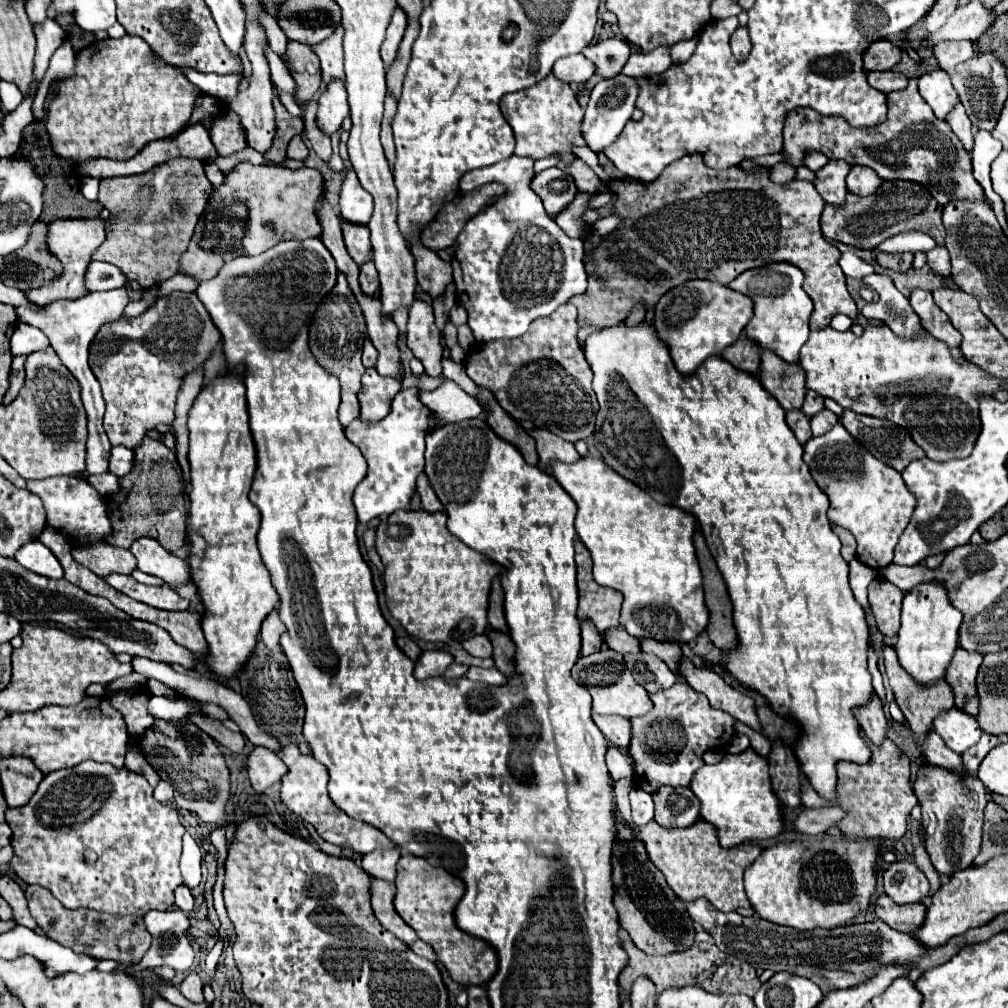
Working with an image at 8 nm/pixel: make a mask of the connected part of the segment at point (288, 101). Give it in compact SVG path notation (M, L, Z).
M274 85L274 90L277 95L279 95L280 101L283 103L287 111L296 117L301 116L302 108L299 104L296 103L295 99L288 93L282 92L277 89Z

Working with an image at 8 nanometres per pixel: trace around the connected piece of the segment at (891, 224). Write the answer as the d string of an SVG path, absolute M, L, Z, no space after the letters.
M883 181L879 185L879 189L869 197L859 197L859 195L847 193L845 205L833 207L827 203L823 209L823 215L821 215L821 231L823 231L825 239L855 245L859 249L871 249L871 245L879 245L885 239L899 235L899 233L907 233L911 229L927 233L937 241L938 249L944 249L944 254L926 254L927 264L931 265L931 269L935 273L949 277L951 262L948 252L945 252L947 231L941 221L941 211L943 211L943 207L933 199L933 195L925 187L921 187L921 183Z

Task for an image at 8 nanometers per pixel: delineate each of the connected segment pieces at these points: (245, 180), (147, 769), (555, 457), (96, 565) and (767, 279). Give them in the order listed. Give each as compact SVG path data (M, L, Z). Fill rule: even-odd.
M239 163L231 173L225 175L225 183L219 191L213 191L209 201L213 205L207 215L207 223L203 229L201 247L211 251L217 243L209 221L219 211L221 205L231 205L235 199L243 201L249 207L249 229L243 239L243 251L247 255L261 255L263 251L275 247L281 241L289 239L309 239L321 235L321 223L317 219L317 205L325 195L325 179L317 169L287 169L287 167L271 167L271 165L251 165ZM211 237L211 239L209 239Z
M131 749L127 751L125 767L127 767L129 771L137 771L139 775L143 775L143 777L149 781L151 787L157 787L157 783L161 781L159 775L157 775L157 771L145 761L145 757L143 757L139 751L131 751Z
M537 429L531 433L531 437L535 437L537 441L537 451L539 451L539 463L543 467L549 467L551 461L565 461L565 463L577 463L577 459L581 459L581 455L577 453L575 445L549 433L543 429Z
M97 543L93 547L73 547L73 557L83 567L91 569L99 577L107 577L111 573L131 575L137 569L137 559L129 549L121 549L109 543Z
M769 263L765 267L749 269L729 283L731 289L749 295L755 301L755 315L747 323L745 333L755 339L761 347L775 351L783 361L795 363L799 349L809 337L809 315L813 311L813 301L803 289L805 275L793 263Z

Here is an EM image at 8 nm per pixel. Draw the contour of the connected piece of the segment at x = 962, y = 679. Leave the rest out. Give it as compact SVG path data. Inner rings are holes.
M957 649L953 655L953 663L947 671L947 681L951 683L955 691L955 707L967 711L969 715L977 715L977 687L975 677L983 663L983 655L977 655L975 651Z

